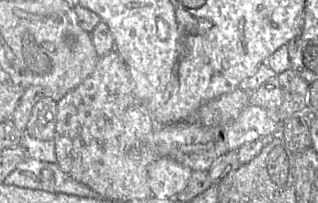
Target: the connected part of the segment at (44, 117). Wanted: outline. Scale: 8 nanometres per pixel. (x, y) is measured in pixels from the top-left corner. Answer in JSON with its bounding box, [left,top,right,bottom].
[25,97,57,141]

